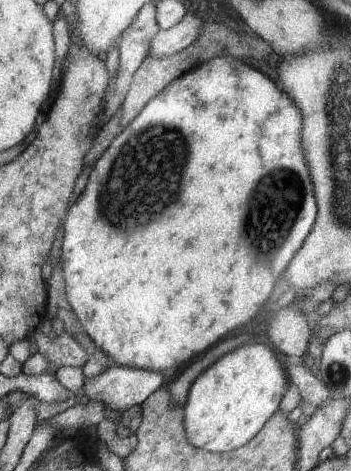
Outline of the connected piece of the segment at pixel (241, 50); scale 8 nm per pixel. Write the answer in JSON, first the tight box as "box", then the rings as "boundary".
{"box":[121,18,272,127],"boundary":[[[212,18],[203,22],[200,36],[184,50],[174,53],[173,55],[163,57],[151,57],[148,55],[138,70],[133,74],[130,90],[124,97],[122,106],[121,125],[127,127],[133,118],[144,108],[144,105],[156,93],[159,93],[170,82],[185,74],[194,67],[205,63],[214,57],[234,57],[239,61],[248,60],[248,58],[256,58],[256,60],[266,59],[271,53],[272,48],[264,39],[256,34],[253,36],[241,36],[231,29],[227,29],[220,23],[212,21]]]}

